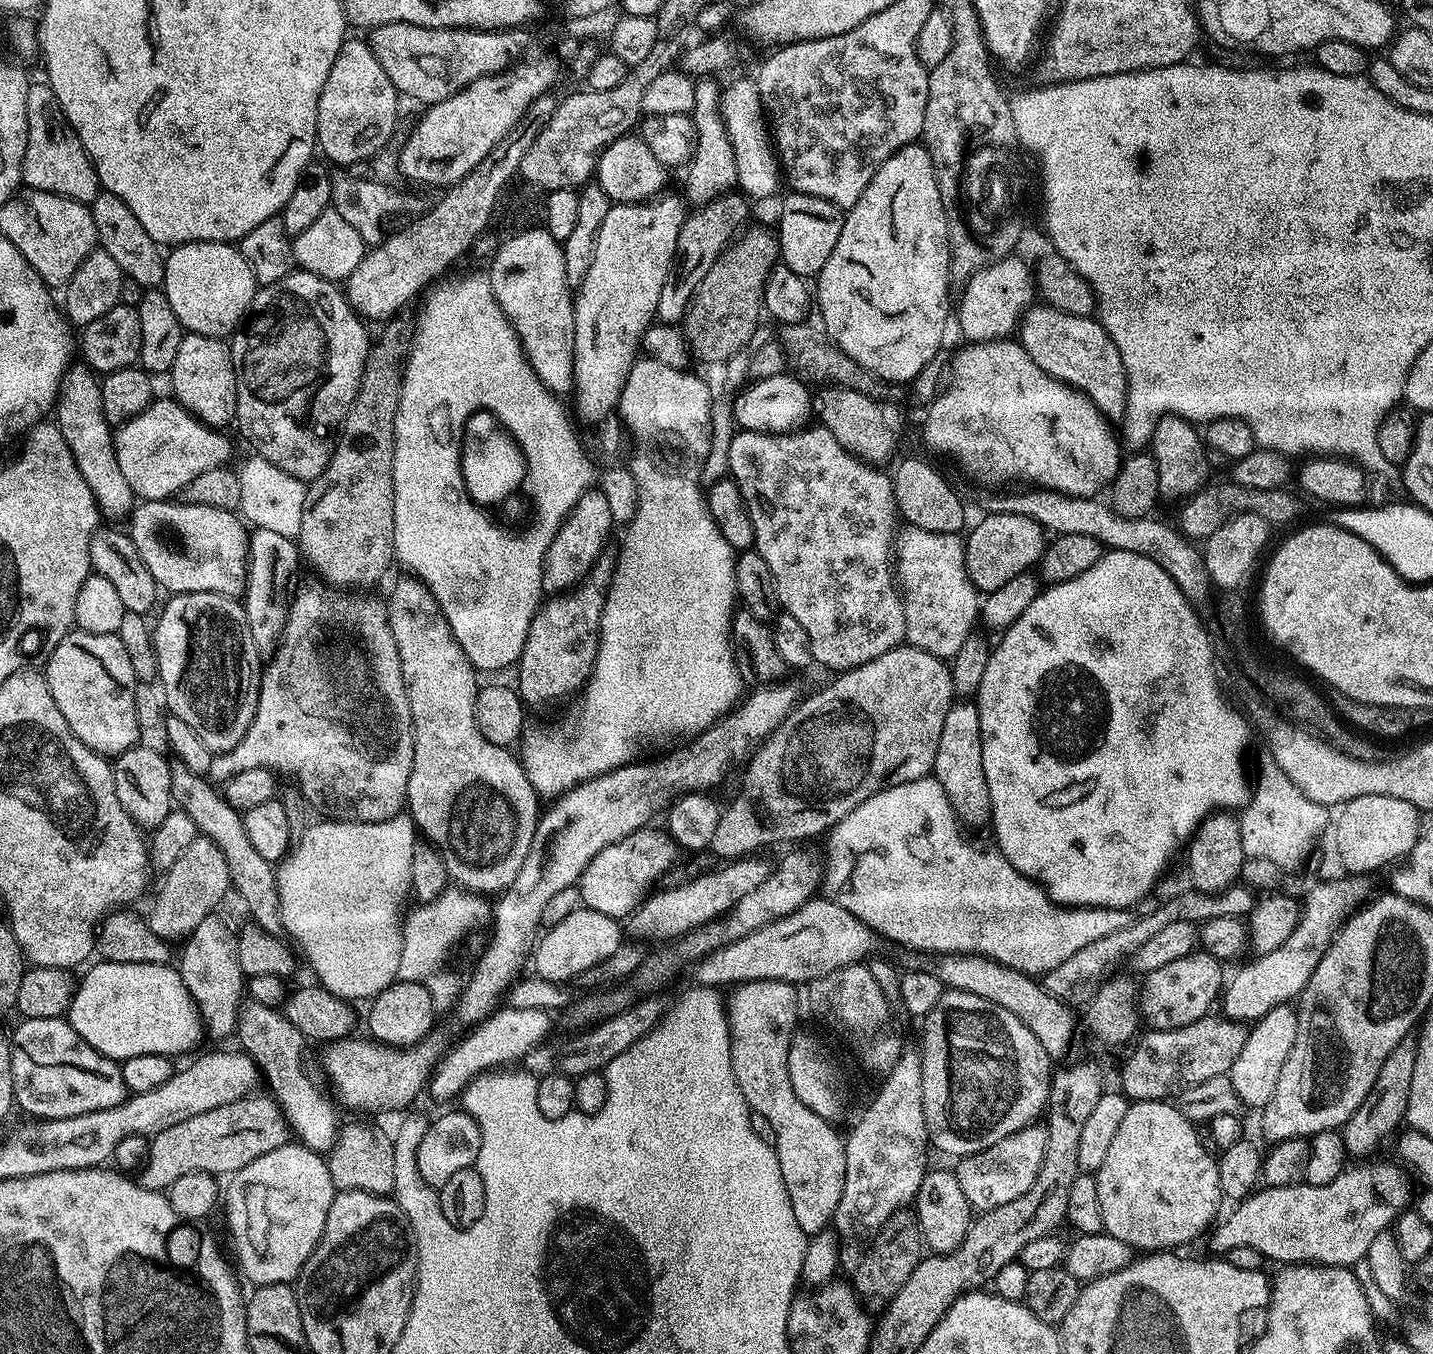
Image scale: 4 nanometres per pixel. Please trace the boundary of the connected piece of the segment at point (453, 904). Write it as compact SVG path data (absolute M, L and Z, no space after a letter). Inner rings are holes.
M452 886L436 900L416 906L409 916L407 913L402 920L404 941L402 958L398 958L396 980L401 980L404 976L424 976L424 972L428 972L428 964L443 965L448 950L479 920L489 919L490 904L484 900L487 899L483 895Z

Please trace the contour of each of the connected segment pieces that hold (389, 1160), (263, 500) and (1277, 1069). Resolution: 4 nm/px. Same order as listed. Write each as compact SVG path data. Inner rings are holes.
M348 1124L339 1131L336 1143L327 1153L332 1185L337 1192L365 1192L388 1196L394 1190L393 1137L372 1124Z
M259 458L248 461L244 468L239 469L239 473L242 482L242 502L238 509L239 515L252 528L270 530L293 538L299 537L302 526L302 510L308 493L305 481L274 466L269 460Z
M1291 1003L1274 1006L1258 1021L1248 1028L1246 1046L1238 1054L1234 1066L1228 1071L1230 1082L1238 1094L1238 1098L1249 1109L1264 1109L1274 1098L1274 1086L1278 1086L1278 1074L1282 1074L1282 1066L1286 1066L1286 1058L1290 1058L1290 1050L1294 1050L1294 1038L1298 1034L1297 1009Z

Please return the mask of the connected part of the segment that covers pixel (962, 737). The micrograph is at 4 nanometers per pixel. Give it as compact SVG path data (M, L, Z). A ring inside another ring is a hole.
M960 698L950 706L946 723L942 726L942 738L938 738L938 754L934 754L931 775L935 776L942 790L946 790L946 798L950 798L950 804L961 821L984 825L991 821L990 790L986 786L986 770L982 770L982 718L979 717L978 706L971 699Z

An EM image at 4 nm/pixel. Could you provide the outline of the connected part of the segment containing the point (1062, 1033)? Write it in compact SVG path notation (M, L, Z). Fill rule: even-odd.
M948 954L941 960L944 961L938 966L935 965L934 971L945 989L978 994L978 998L986 998L1002 1006L1002 1010L1010 1010L1010 1014L1014 1014L1014 1018L1023 1022L1030 1034L1034 1034L1034 1038L1042 1042L1042 1050L1046 1050L1048 1056L1059 1058L1067 1050L1068 1043L1072 1040L1073 1011L1045 992L1033 977L1007 968L1004 964L987 960L984 956Z

